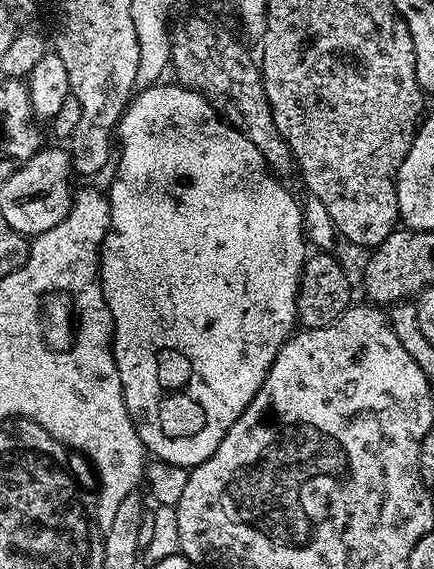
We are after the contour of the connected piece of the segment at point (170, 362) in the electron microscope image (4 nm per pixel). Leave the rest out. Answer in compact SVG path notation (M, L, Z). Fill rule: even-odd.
M172 81L145 87L139 94L128 103L118 122L119 138L120 135L124 138L124 152L120 155L116 180L110 190L112 226L100 248L100 287L104 290L104 300L112 314L112 355L116 358L118 377L122 381L126 409L132 424L136 426L138 437L144 443L145 452L162 462L191 469L210 458L234 421L238 421L250 401L254 401L278 353L297 326L296 293L300 290L300 274L306 258L304 217L298 199L296 203L295 197L280 184L283 182L270 173L262 153L246 153L246 175L232 175L232 191L166 191L166 175L150 175L150 103L196 103L199 94Z

